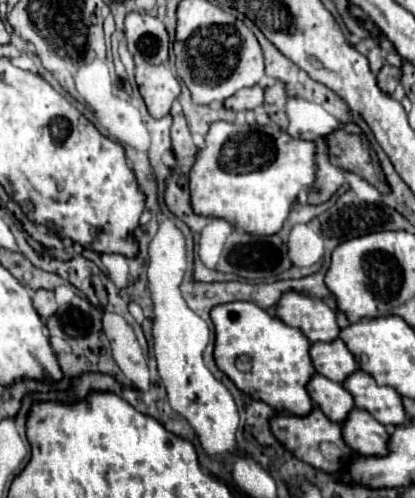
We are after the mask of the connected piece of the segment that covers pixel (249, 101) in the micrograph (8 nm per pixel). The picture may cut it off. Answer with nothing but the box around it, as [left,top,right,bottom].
[224,86,264,112]

